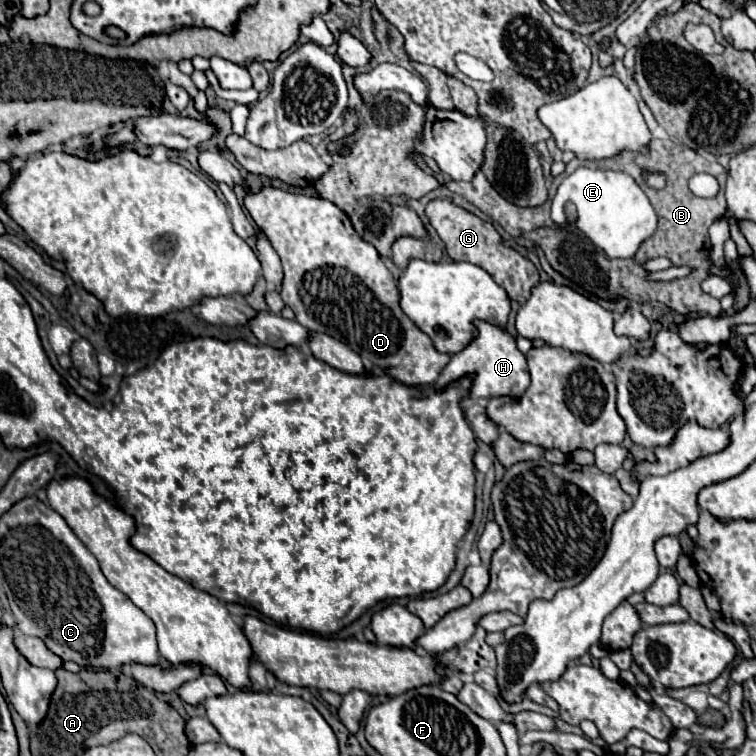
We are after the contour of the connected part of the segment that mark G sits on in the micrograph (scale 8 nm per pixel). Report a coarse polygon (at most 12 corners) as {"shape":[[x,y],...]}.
{"shape":[[449,197],[429,223],[453,261],[479,265],[523,305],[537,267]]}

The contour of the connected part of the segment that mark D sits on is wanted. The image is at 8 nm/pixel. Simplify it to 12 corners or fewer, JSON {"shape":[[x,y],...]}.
{"shape":[[277,187],[243,203],[281,257],[281,299],[405,385],[439,353],[349,217]]}

